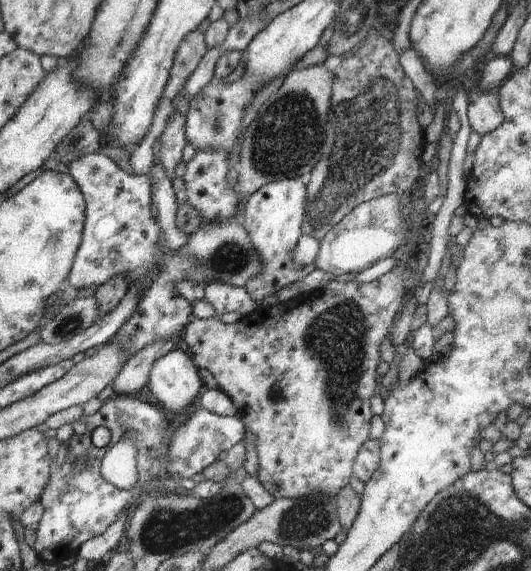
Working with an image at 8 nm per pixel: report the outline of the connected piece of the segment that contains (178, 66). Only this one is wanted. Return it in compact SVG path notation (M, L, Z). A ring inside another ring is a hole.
M193 30L184 37L173 58L170 76L163 92L165 98L172 100L178 96L186 79L194 72L206 51L205 34L200 30Z

